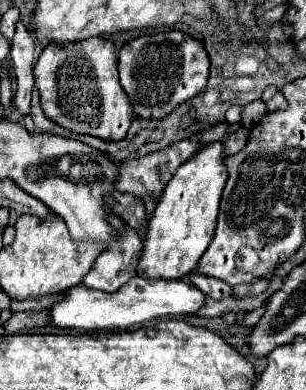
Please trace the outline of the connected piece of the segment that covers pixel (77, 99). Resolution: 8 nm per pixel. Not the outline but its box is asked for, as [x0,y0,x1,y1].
[35,36,133,140]

